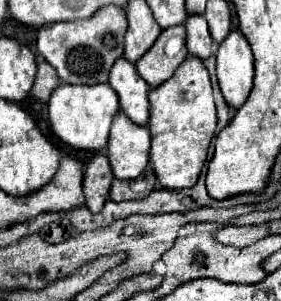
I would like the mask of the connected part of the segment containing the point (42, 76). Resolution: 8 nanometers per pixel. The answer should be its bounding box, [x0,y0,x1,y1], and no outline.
[31,62,61,102]

